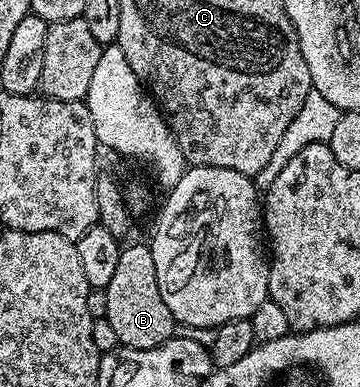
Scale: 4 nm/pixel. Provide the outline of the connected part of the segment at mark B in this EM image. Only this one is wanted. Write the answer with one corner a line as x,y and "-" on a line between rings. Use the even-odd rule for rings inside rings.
145,241
132,243
122,246
115,277
111,277
103,289
107,297
107,313
104,318
111,321
111,329
115,329
115,337
120,346
151,349
174,338
175,320
159,291
150,244

